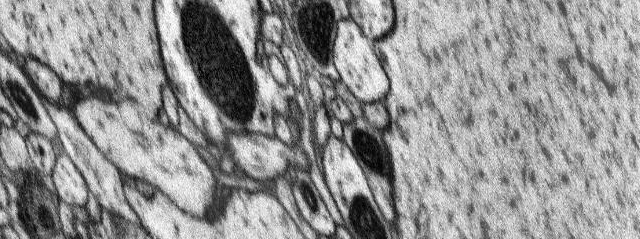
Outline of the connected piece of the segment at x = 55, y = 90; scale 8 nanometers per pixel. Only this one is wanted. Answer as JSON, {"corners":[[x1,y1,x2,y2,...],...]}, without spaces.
{"corners":[[26,58,25,69,41,94,55,104,62,104,64,81,60,75,39,59]]}

